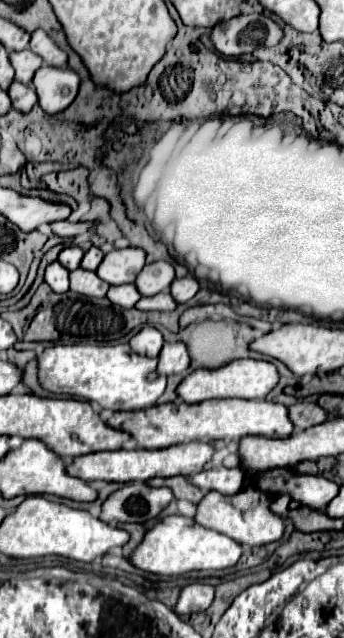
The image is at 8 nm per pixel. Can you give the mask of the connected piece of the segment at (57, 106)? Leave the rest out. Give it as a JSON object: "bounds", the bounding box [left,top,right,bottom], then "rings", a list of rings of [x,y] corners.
{"bounds":[34,65,80,115],"rings":[[[42,65],[34,75],[34,87],[38,93],[40,107],[54,115],[64,111],[78,95],[80,77],[70,67]]]}

